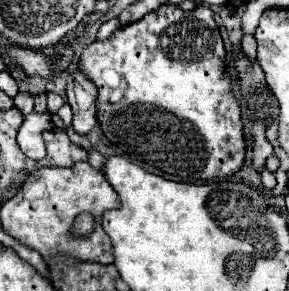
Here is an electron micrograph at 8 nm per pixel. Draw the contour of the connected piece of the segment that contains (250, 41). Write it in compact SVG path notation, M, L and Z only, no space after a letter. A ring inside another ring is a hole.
M243 35L242 50L251 62L257 59L257 42L253 35Z

